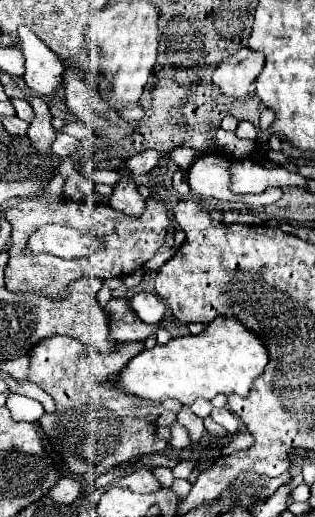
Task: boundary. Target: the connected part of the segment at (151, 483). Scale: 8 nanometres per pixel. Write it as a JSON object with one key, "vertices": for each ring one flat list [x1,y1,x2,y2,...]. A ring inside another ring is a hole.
{"vertices":[[148,467,136,469,132,475,114,481,114,485,122,485,134,493,154,493,156,489,160,489,158,479,152,475,152,471]]}

